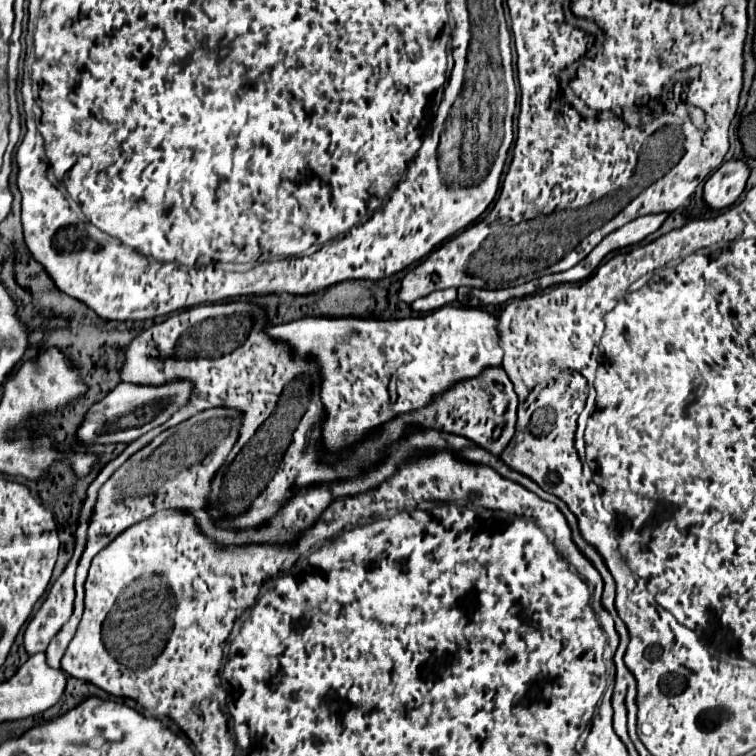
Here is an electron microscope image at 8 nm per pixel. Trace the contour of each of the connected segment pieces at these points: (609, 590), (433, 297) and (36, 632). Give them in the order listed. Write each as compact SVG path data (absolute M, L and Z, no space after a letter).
M605 571L605 573L601 573L601 577L605 581L605 587L603 587L603 605L611 613L613 621L621 621L617 617L617 609L615 609L615 581L613 581L613 575L609 571Z
M443 289L443 291L435 291L427 297L421 297L417 299L411 307L413 311L419 311L419 313L429 313L429 311L435 311L443 305L449 305L449 303L455 303L457 301L457 289Z
M73 555L69 565L65 567L63 575L53 583L43 607L35 613L31 623L25 629L25 649L29 655L45 651L49 641L59 633L63 623L73 615L73 601L75 601L75 569L79 559Z

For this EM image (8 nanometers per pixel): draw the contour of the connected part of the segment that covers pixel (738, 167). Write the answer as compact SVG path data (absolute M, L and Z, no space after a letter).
M727 161L723 163L705 183L703 199L713 209L723 209L735 203L735 199L743 193L745 183L751 175L751 169L745 161Z

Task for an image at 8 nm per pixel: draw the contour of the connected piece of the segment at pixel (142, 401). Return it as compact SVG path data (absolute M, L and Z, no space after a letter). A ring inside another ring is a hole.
M179 379L179 383L163 383L163 387L143 387L137 383L117 385L103 401L95 403L87 411L85 421L79 429L79 439L83 443L131 443L147 431L163 425L177 409L189 403L191 399L189 379ZM177 405L177 407L175 407Z

